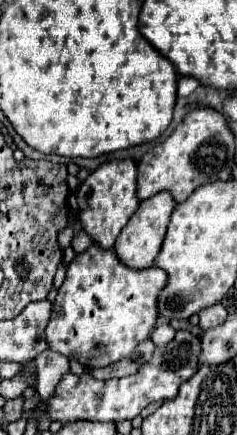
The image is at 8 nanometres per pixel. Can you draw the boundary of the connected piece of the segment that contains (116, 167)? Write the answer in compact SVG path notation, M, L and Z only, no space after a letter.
M114 160L96 168L78 188L78 216L82 230L90 234L94 244L102 248L112 248L116 236L126 226L128 218L138 208L140 200L136 198L136 164L132 160Z

